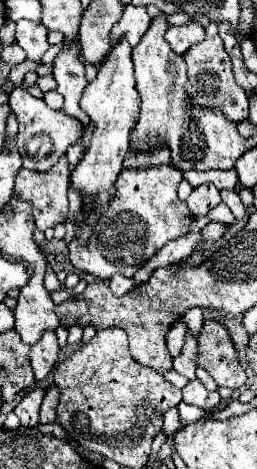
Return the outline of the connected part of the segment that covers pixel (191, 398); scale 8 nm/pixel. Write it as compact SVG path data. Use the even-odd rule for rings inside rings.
M198 379L188 381L188 385L186 385L182 391L184 391L184 403L196 405L196 407L200 407L200 409L204 409L204 411L212 411L212 409L216 409L216 405L220 403L218 391L210 393Z

